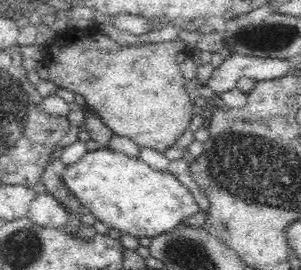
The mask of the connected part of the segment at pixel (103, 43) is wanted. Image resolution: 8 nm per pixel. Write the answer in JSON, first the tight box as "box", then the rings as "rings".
{"box":[42,25,194,153],"rings":[[[90,25],[82,29],[73,27],[59,35],[53,35],[43,47],[42,62],[49,72],[49,80],[59,88],[82,95],[86,106],[98,115],[98,119],[102,119],[102,123],[114,135],[132,139],[139,148],[151,148],[164,153],[176,145],[176,140],[189,129],[194,114],[194,107],[185,89],[185,79],[180,72],[187,50],[179,37],[160,44],[120,46],[106,36],[98,25]]]}

